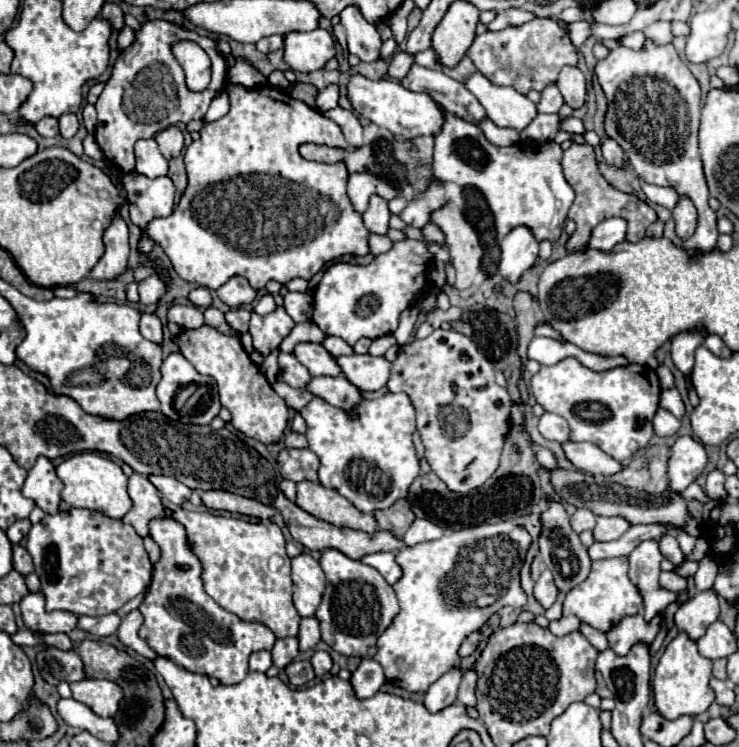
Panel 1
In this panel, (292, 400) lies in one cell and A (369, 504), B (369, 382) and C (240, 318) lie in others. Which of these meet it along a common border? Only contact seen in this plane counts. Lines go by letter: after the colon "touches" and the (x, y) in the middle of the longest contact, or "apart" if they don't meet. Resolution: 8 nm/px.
A: touches (306, 404)
B: apart
C: apart

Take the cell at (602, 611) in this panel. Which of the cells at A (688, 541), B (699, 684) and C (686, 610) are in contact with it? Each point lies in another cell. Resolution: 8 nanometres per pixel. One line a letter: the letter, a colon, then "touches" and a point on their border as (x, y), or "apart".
A: apart
B: apart
C: apart

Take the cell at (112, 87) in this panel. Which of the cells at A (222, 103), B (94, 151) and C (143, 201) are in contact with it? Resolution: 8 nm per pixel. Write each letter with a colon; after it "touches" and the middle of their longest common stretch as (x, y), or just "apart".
A: touches (211, 101)
B: touches (100, 147)
C: touches (125, 171)

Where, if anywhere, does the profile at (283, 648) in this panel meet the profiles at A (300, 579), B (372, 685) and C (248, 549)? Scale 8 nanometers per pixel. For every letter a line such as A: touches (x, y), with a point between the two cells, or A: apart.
A: apart
B: apart
C: touches (287, 637)

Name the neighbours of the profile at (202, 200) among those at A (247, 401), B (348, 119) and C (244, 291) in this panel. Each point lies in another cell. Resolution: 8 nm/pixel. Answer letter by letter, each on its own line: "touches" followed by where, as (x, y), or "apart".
A: apart
B: touches (338, 127)
C: touches (239, 276)

